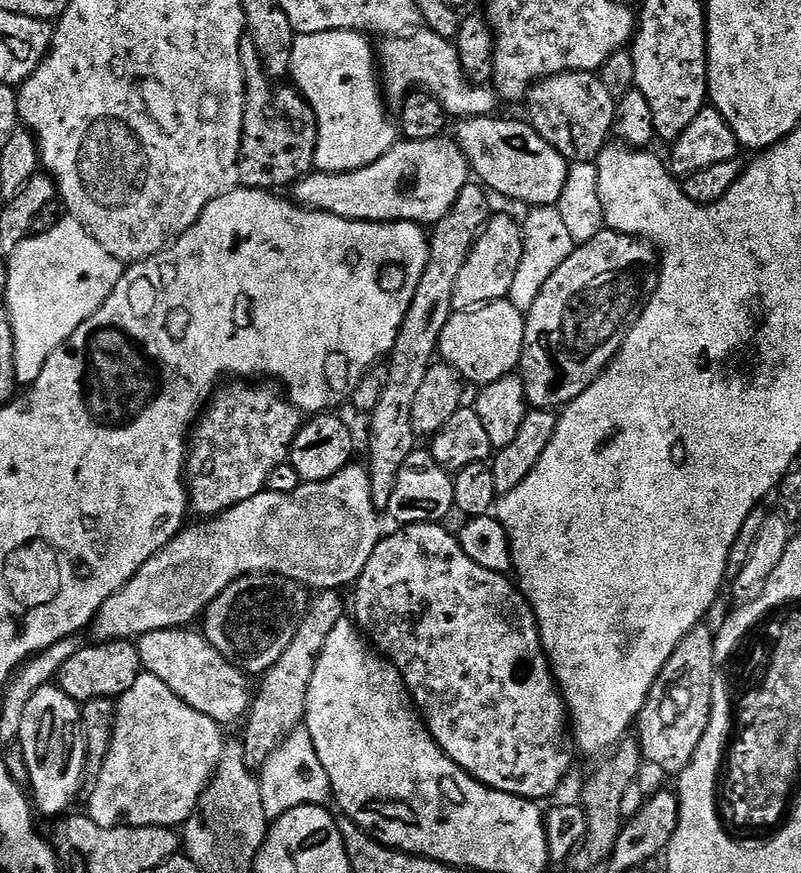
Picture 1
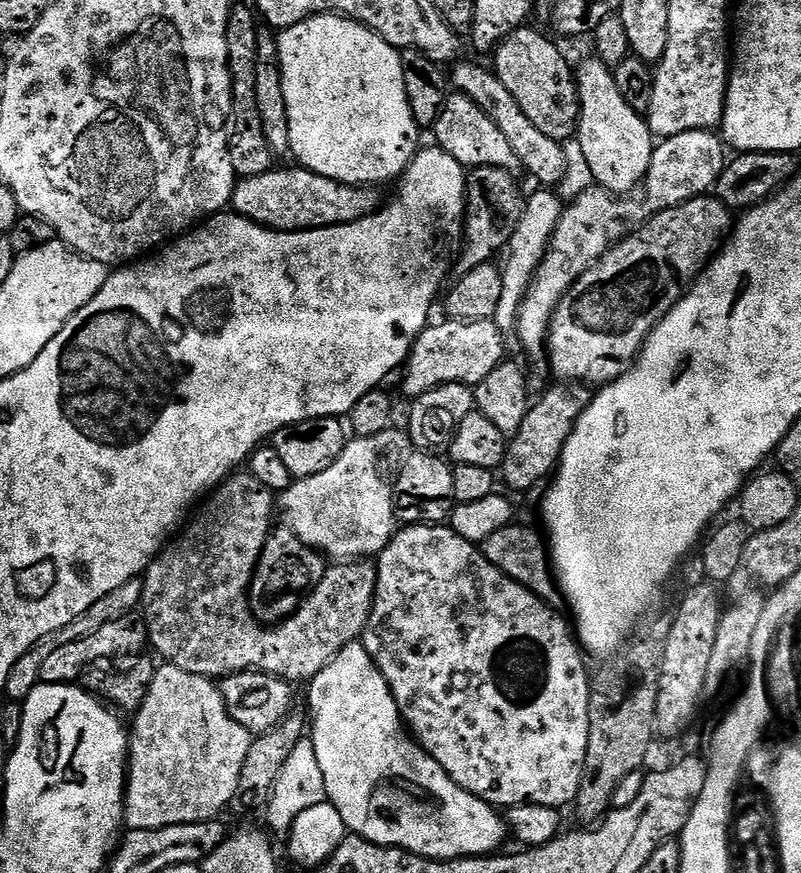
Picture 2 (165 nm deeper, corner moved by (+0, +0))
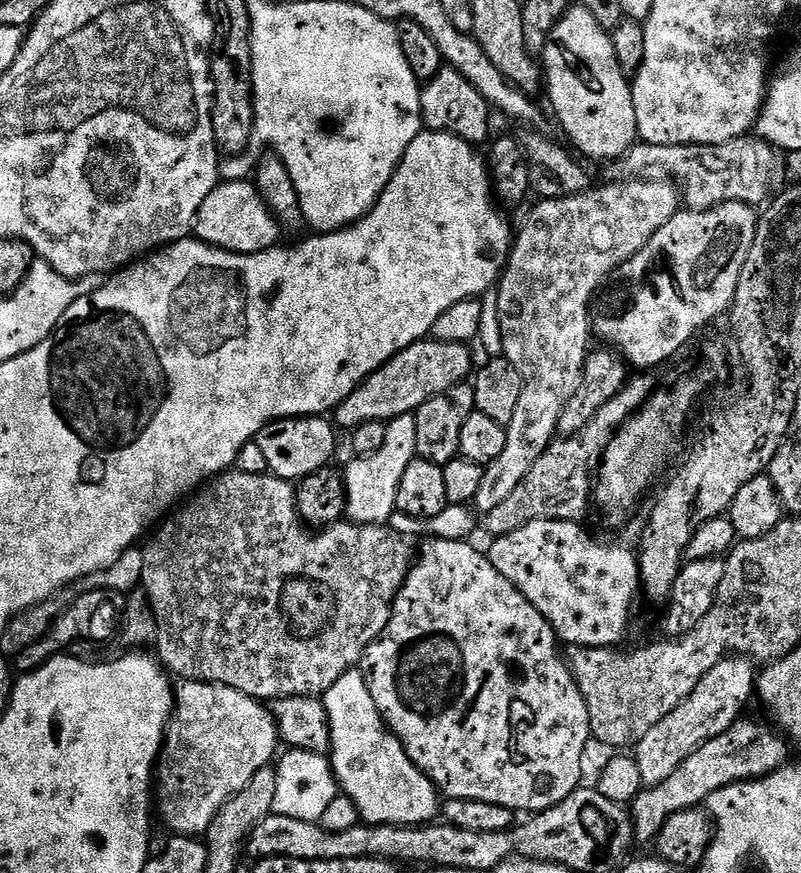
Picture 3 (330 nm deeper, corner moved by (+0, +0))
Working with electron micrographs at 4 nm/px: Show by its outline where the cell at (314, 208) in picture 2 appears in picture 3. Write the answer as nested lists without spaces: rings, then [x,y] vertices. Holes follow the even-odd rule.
[[[224,180],[217,184],[214,190],[210,190],[206,202],[202,202],[202,210],[198,210],[194,229],[195,239],[215,248],[238,254],[254,254],[255,252],[265,252],[267,248],[275,248],[281,243],[280,234],[282,235],[282,227],[279,221],[264,204],[254,183],[248,180]]]

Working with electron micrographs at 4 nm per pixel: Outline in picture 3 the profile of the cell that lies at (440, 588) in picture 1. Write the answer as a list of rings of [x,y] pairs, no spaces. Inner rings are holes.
[[[428,538],[418,548],[408,577],[392,603],[392,613],[388,619],[386,630],[364,651],[364,658],[358,668],[364,674],[364,681],[370,690],[370,698],[374,698],[374,706],[388,723],[388,728],[404,744],[409,758],[430,778],[441,797],[448,800],[473,800],[474,802],[494,802],[494,806],[506,806],[513,814],[535,814],[544,812],[550,806],[558,806],[576,789],[581,787],[584,776],[584,751],[592,740],[590,726],[590,710],[578,690],[568,668],[567,659],[562,655],[556,632],[552,624],[488,561],[487,555],[480,552],[468,540],[447,541],[446,538]]]

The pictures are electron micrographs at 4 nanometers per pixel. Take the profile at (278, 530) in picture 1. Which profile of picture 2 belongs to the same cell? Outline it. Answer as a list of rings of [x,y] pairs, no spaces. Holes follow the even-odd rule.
[[[393,426],[370,438],[357,436],[345,443],[342,454],[322,474],[297,479],[289,488],[279,493],[278,508],[284,511],[283,523],[294,530],[296,537],[307,548],[313,548],[332,562],[351,562],[379,557],[381,550],[392,541],[394,513],[392,510],[392,486],[390,477],[412,455],[412,439],[403,427]]]

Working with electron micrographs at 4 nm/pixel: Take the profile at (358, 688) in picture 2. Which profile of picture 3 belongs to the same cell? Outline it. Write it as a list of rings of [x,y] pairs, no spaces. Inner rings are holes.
[[[344,672],[322,699],[332,735],[332,772],[339,791],[358,806],[361,821],[394,826],[433,823],[442,808],[436,786],[418,766],[414,766],[403,742],[389,730],[378,706],[374,706],[374,698],[370,698],[363,672]]]

